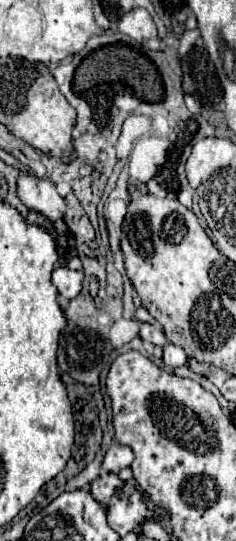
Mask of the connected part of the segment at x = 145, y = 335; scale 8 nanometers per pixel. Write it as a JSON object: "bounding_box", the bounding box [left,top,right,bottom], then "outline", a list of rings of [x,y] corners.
{"bounding_box":[141,323,167,347],"outline":[[[149,323],[141,325],[141,339],[149,341],[153,345],[159,345],[159,347],[165,347],[165,343],[167,343],[167,337],[163,335],[161,327],[159,325],[149,325]]]}

